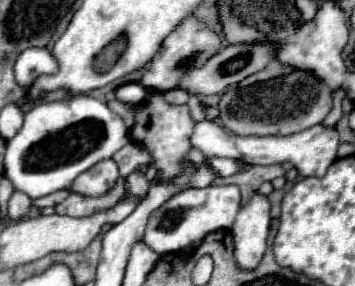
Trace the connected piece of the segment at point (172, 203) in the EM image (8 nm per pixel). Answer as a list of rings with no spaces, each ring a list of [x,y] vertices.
[[[206,186],[206,188],[188,188],[174,194],[166,200],[154,214],[148,218],[144,232],[144,242],[160,256],[178,252],[196,240],[202,240],[214,230],[230,230],[234,218],[240,210],[240,190],[238,186]]]

